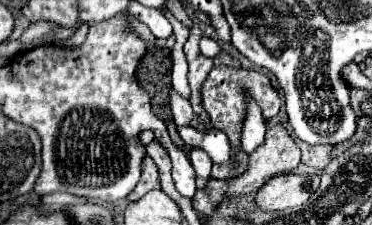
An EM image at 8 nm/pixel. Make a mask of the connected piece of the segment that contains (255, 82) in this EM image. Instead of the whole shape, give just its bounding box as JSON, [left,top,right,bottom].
[202,65,280,157]

